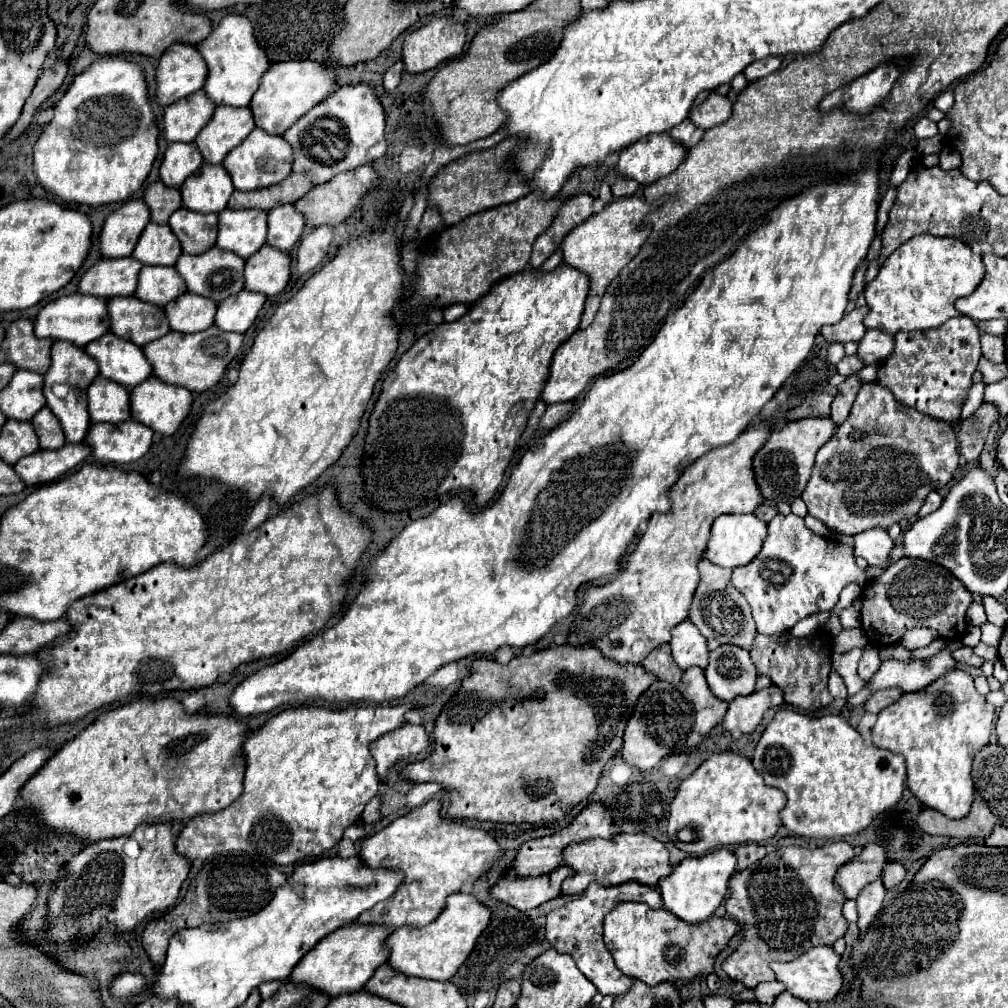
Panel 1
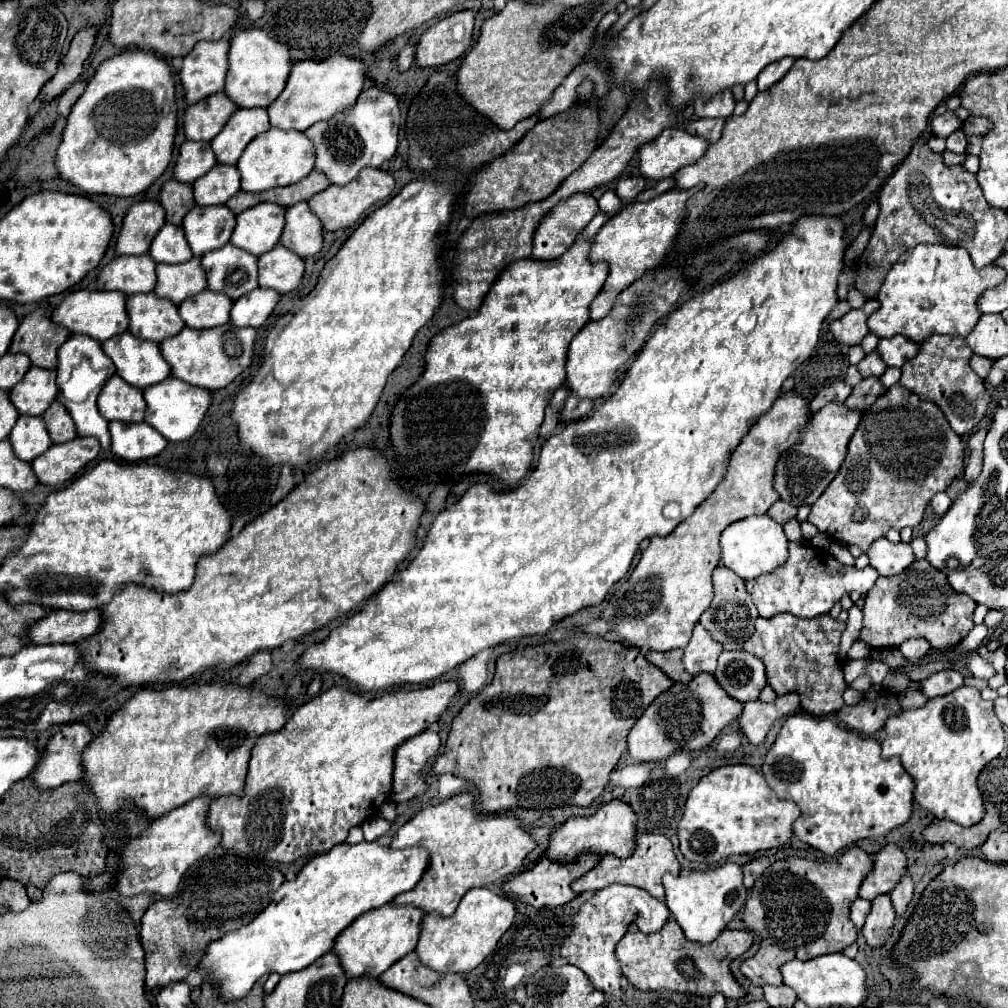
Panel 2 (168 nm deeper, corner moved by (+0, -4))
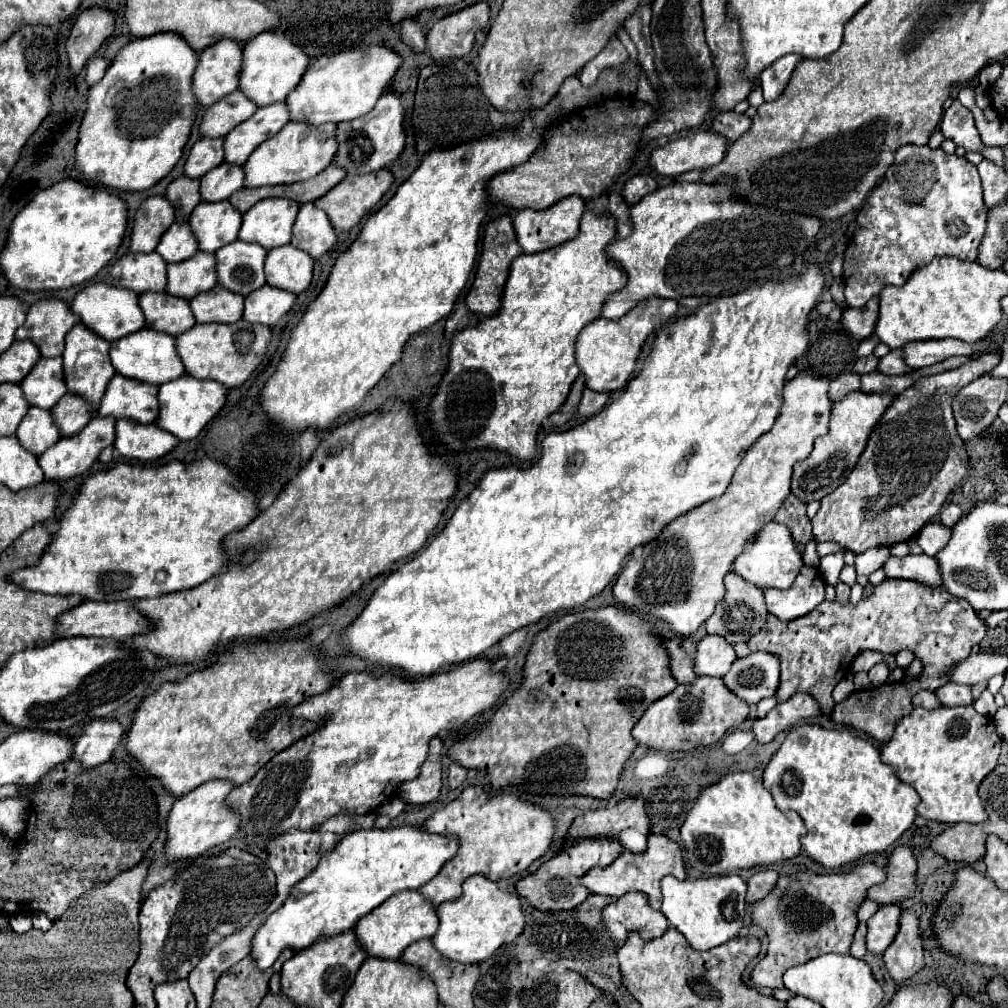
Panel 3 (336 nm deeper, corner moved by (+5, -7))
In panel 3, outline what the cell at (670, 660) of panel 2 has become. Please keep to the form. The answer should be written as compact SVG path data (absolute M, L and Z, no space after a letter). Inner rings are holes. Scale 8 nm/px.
M673 637L665 641L665 647L671 655L671 673L677 683L691 683L695 675L695 641L691 637Z

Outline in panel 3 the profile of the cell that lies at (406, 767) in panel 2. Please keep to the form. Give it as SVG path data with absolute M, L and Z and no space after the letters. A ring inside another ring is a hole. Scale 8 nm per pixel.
M439 737L429 743L429 757L421 767L421 773L415 781L399 785L399 797L407 803L429 803L435 801L443 787L443 765L441 765L443 741Z

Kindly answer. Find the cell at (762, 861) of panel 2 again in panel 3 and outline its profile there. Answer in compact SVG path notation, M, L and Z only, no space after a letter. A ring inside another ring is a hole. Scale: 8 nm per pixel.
M771 869L757 871L749 879L749 883L747 883L747 887L749 887L749 891L747 891L747 905L753 905L753 903L765 899L775 889L777 879L779 879L777 871L771 871Z

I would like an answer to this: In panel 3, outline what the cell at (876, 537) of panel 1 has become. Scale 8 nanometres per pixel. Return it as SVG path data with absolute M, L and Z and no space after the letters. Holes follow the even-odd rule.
M907 555L903 559L891 557L883 571L887 571L887 577L893 579L911 579L917 583L923 583L927 587L941 587L941 575L939 575L939 563L935 557L929 555Z

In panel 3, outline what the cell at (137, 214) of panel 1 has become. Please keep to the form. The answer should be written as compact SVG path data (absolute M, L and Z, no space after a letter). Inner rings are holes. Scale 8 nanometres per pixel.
M149 197L139 207L133 231L131 231L131 251L151 253L155 251L163 233L175 223L175 207L165 197Z

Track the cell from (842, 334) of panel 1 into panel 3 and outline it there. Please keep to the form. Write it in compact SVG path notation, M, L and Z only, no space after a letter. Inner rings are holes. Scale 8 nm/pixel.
M879 297L871 299L871 303L867 303L867 307L843 311L841 323L853 337L867 339L873 335L877 319L879 319Z

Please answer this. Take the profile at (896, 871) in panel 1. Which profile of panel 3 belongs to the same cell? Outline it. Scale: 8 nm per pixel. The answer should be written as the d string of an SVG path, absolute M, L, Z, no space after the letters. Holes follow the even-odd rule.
M903 911L901 929L895 941L885 949L883 959L887 973L893 977L897 985L901 985L905 979L913 977L917 971L923 969L925 959L923 959L923 947L919 939L919 925L915 913Z

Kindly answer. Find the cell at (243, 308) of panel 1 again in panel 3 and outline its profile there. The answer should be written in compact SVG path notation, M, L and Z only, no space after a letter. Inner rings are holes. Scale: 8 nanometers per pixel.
M261 287L245 297L245 313L243 319L249 323L275 325L285 313L295 305L297 295L291 291L283 291L277 287Z

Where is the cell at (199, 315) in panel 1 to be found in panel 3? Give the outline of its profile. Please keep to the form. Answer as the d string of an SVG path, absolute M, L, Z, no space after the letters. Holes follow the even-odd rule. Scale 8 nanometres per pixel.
M215 285L211 291L193 297L191 309L197 323L235 323L243 315L243 301L243 295Z

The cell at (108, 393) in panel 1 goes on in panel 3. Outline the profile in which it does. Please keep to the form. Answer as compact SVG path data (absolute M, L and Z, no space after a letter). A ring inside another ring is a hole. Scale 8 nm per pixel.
M115 375L107 391L101 399L99 415L111 415L115 419L127 417L139 423L153 423L159 415L157 401L159 387L151 383L139 383L135 379L123 379L123 375Z

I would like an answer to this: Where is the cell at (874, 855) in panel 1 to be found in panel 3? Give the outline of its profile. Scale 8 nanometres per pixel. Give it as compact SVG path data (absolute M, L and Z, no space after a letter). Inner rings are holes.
M899 845L889 859L887 881L871 887L871 891L867 891L867 899L879 905L901 903L905 899L911 899L917 891L915 871L917 871L917 861L911 849L907 845Z

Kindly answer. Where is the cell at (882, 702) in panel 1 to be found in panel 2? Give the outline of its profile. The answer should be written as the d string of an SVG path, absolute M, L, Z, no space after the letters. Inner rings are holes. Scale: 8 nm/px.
M908 688L906 692L898 694L898 704L902 708L920 708L920 706L924 706L924 702L926 702L926 698L918 690L910 690Z

